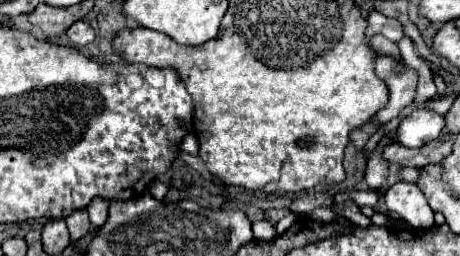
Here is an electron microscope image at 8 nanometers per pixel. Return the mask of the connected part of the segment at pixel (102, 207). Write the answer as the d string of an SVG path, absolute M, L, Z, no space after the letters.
M96 197L86 207L86 211L90 213L90 223L94 227L102 227L106 223L106 219L108 219L108 205L110 205L110 201L102 201L102 197Z

